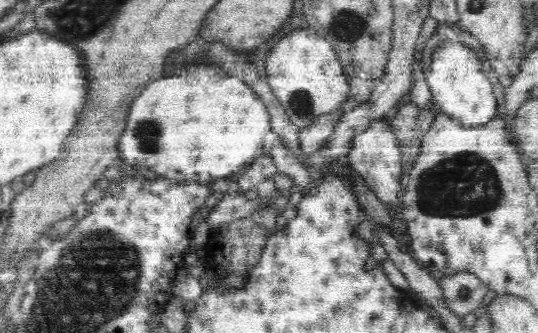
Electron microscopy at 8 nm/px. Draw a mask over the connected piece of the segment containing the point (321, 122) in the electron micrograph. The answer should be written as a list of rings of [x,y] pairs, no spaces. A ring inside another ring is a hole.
[[[336,111],[332,114],[325,114],[320,118],[317,118],[312,124],[299,129],[296,132],[296,139],[298,139],[298,149],[304,155],[320,150],[324,140],[327,136],[330,136],[330,132],[334,128],[334,124],[338,122],[338,119],[344,112]]]

